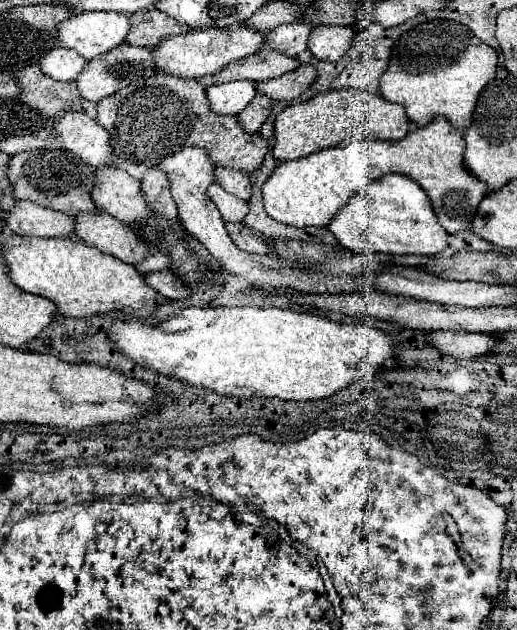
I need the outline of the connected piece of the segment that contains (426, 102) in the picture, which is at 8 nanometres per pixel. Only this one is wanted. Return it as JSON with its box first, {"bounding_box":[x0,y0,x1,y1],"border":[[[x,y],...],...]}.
{"bounding_box":[380,21,498,129],"border":[[[424,21],[406,31],[394,45],[388,71],[380,77],[380,93],[390,103],[398,103],[406,109],[408,119],[420,127],[432,123],[436,115],[444,115],[456,129],[466,129],[472,123],[472,113],[482,89],[496,79],[498,55],[492,47],[482,43],[466,25],[454,21]]]}

